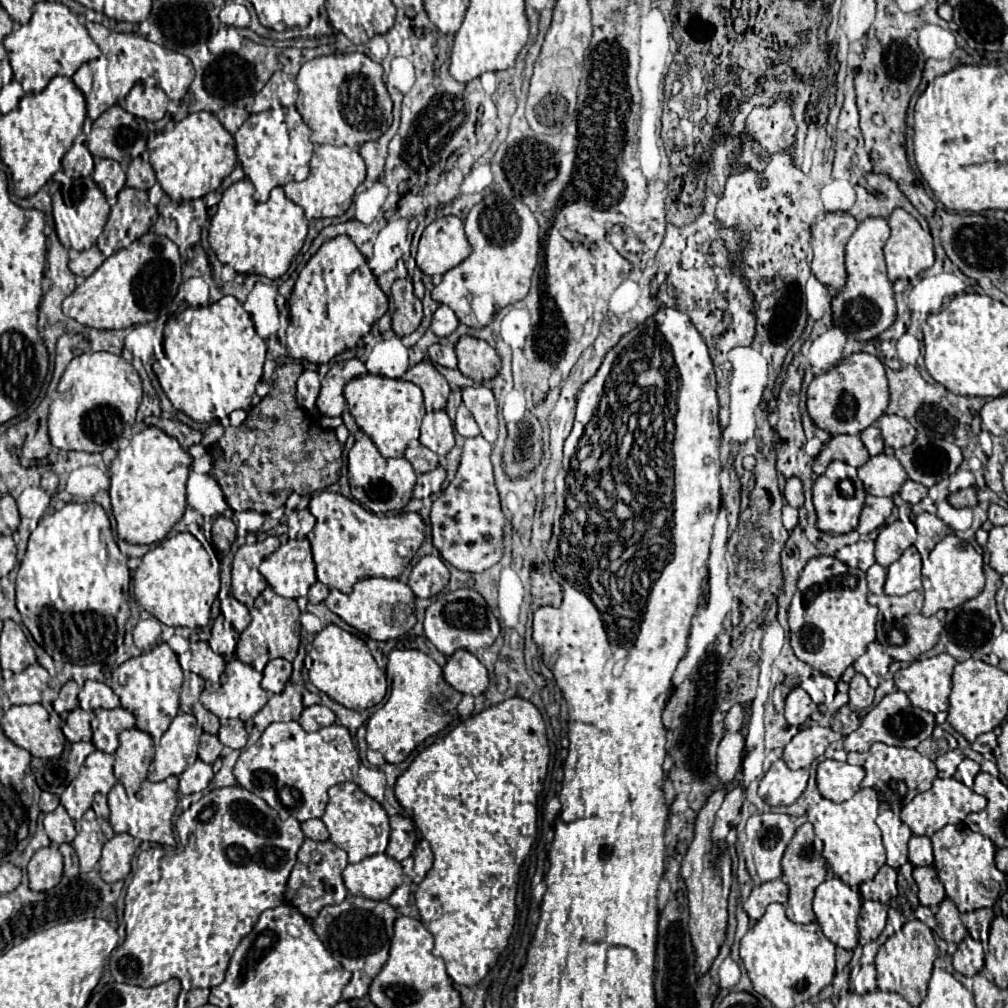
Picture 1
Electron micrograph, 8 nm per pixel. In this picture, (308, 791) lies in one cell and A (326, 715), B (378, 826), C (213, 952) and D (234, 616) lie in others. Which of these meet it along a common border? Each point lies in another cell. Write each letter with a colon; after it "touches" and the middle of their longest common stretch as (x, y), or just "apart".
A: touches (314, 730)
B: touches (328, 794)
C: touches (268, 804)
D: apart

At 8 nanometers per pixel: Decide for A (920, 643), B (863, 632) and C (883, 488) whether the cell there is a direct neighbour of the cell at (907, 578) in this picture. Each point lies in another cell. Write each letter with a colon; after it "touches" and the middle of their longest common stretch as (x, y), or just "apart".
A: touches (903, 594)
B: apart
C: apart

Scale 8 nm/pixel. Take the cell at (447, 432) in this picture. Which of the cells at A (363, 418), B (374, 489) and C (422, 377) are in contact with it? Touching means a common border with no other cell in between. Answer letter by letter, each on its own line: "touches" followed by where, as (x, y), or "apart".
A: touches (420, 426)
B: apart
C: touches (435, 410)

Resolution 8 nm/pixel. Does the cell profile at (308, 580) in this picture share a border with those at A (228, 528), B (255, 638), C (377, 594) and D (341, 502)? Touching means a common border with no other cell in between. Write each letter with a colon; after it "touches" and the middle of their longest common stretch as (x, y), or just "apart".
A: apart
B: touches (280, 594)
C: apart
D: touches (312, 555)

